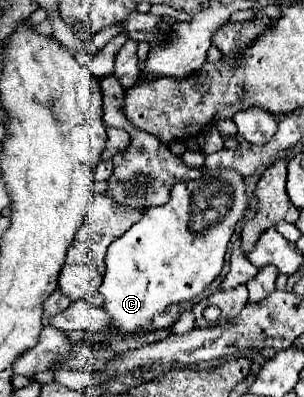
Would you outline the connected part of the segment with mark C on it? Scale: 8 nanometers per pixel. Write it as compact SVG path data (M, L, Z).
M213 170L209 176L203 174L197 180L173 184L167 204L147 210L147 214L143 214L137 224L133 224L109 246L105 258L107 272L99 292L105 296L103 308L109 312L113 326L119 328L119 334L127 334L137 330L137 326L151 324L153 316L165 312L171 304L197 298L219 276L225 262L227 244L235 232L237 222L249 208L249 196L245 192L247 178L243 178L237 170Z

